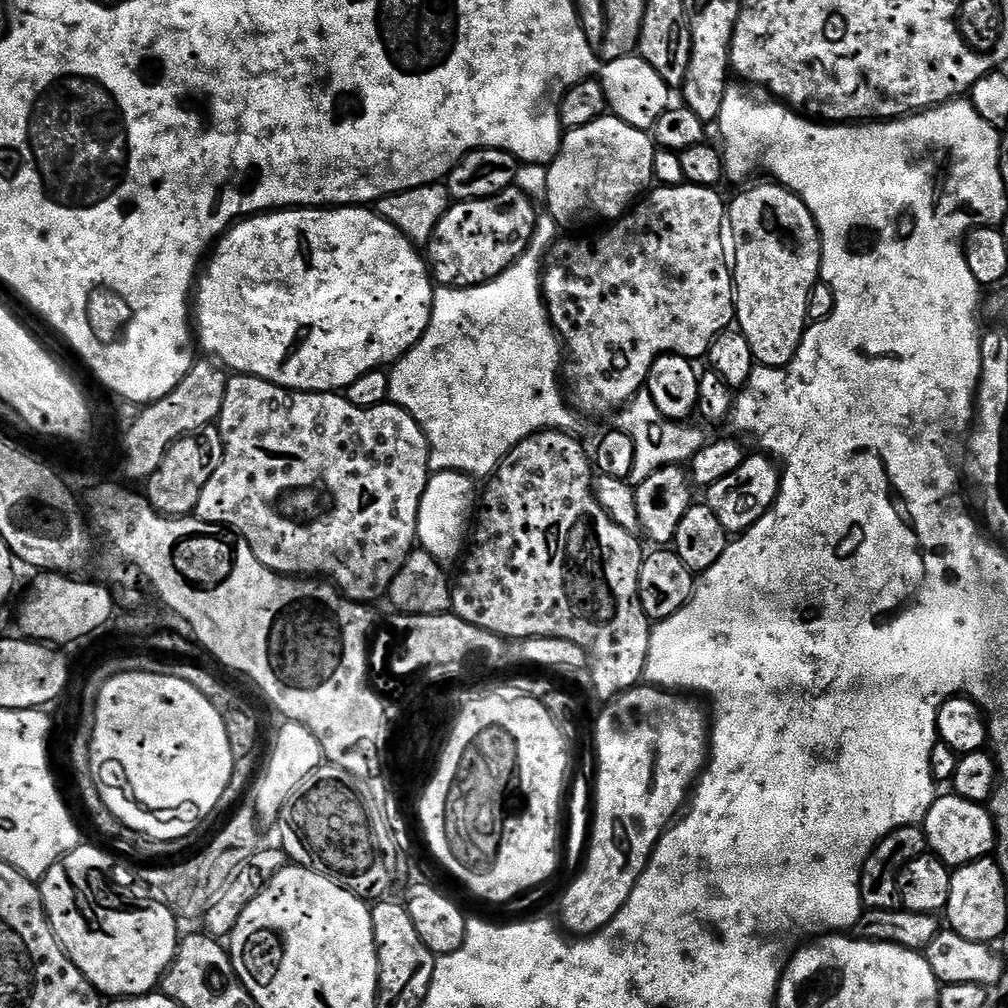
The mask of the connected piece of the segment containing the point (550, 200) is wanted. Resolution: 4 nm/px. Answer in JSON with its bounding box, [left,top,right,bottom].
[547,114,658,226]

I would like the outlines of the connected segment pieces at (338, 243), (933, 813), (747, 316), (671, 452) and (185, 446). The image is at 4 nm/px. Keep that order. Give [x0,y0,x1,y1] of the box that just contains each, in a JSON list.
[[194,206,434,392],[922,794,998,870],[726,183,820,368],[618,390,706,484],[146,426,224,516]]

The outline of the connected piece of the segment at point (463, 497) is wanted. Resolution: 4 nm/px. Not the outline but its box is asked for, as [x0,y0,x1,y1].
[416,472,478,566]

